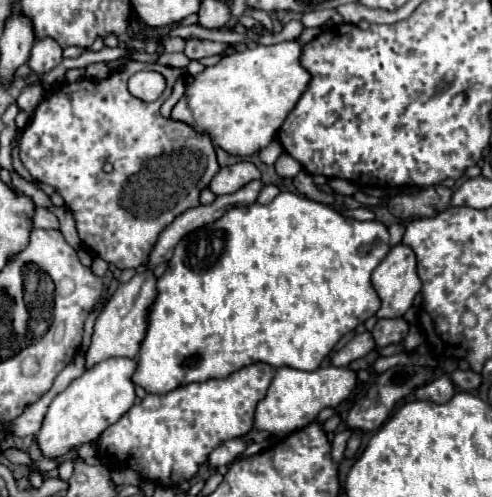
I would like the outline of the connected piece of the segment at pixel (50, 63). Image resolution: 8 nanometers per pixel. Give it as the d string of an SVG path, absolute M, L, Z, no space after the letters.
M44 38L44 40L34 42L32 54L30 54L30 60L28 60L28 66L34 72L46 74L46 72L54 70L60 62L62 62L62 48L56 44L56 40Z

